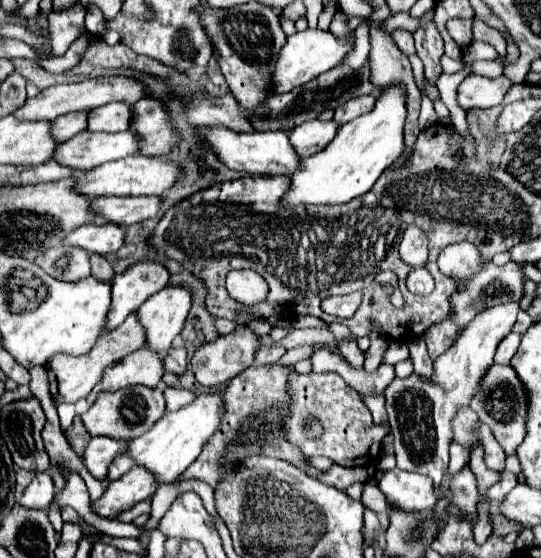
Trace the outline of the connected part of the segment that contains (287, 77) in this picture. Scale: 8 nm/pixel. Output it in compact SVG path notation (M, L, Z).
M319 28L311 30L303 30L297 32L293 36L287 38L287 44L281 48L279 54L279 62L277 62L277 70L273 74L273 88L277 94L289 92L295 86L301 86L313 78L317 78L319 74L339 66L343 62L343 58L353 50L353 44L347 38L337 38L333 32L323 32Z

